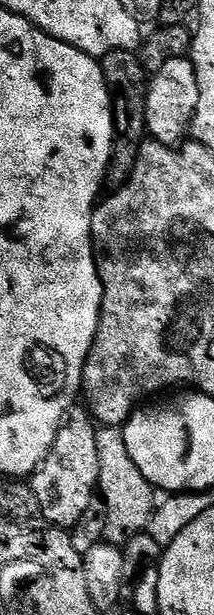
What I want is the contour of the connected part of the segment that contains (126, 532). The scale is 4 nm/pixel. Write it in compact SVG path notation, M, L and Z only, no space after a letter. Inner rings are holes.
M97 428L95 447L99 449L99 489L100 499L107 510L107 530L105 540L108 543L123 546L133 536L146 531L155 507L155 489L143 478L139 466L135 466L131 454L127 454L127 442L121 428Z

